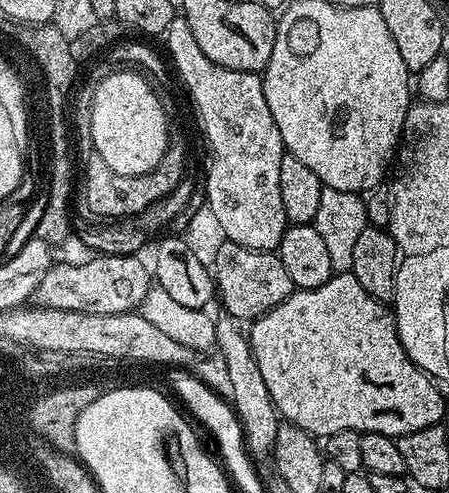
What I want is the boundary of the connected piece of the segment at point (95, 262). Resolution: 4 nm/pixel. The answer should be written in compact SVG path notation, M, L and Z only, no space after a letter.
M103 254L78 267L58 261L39 280L36 305L87 314L128 314L140 307L151 285L150 271L139 259L132 254Z

